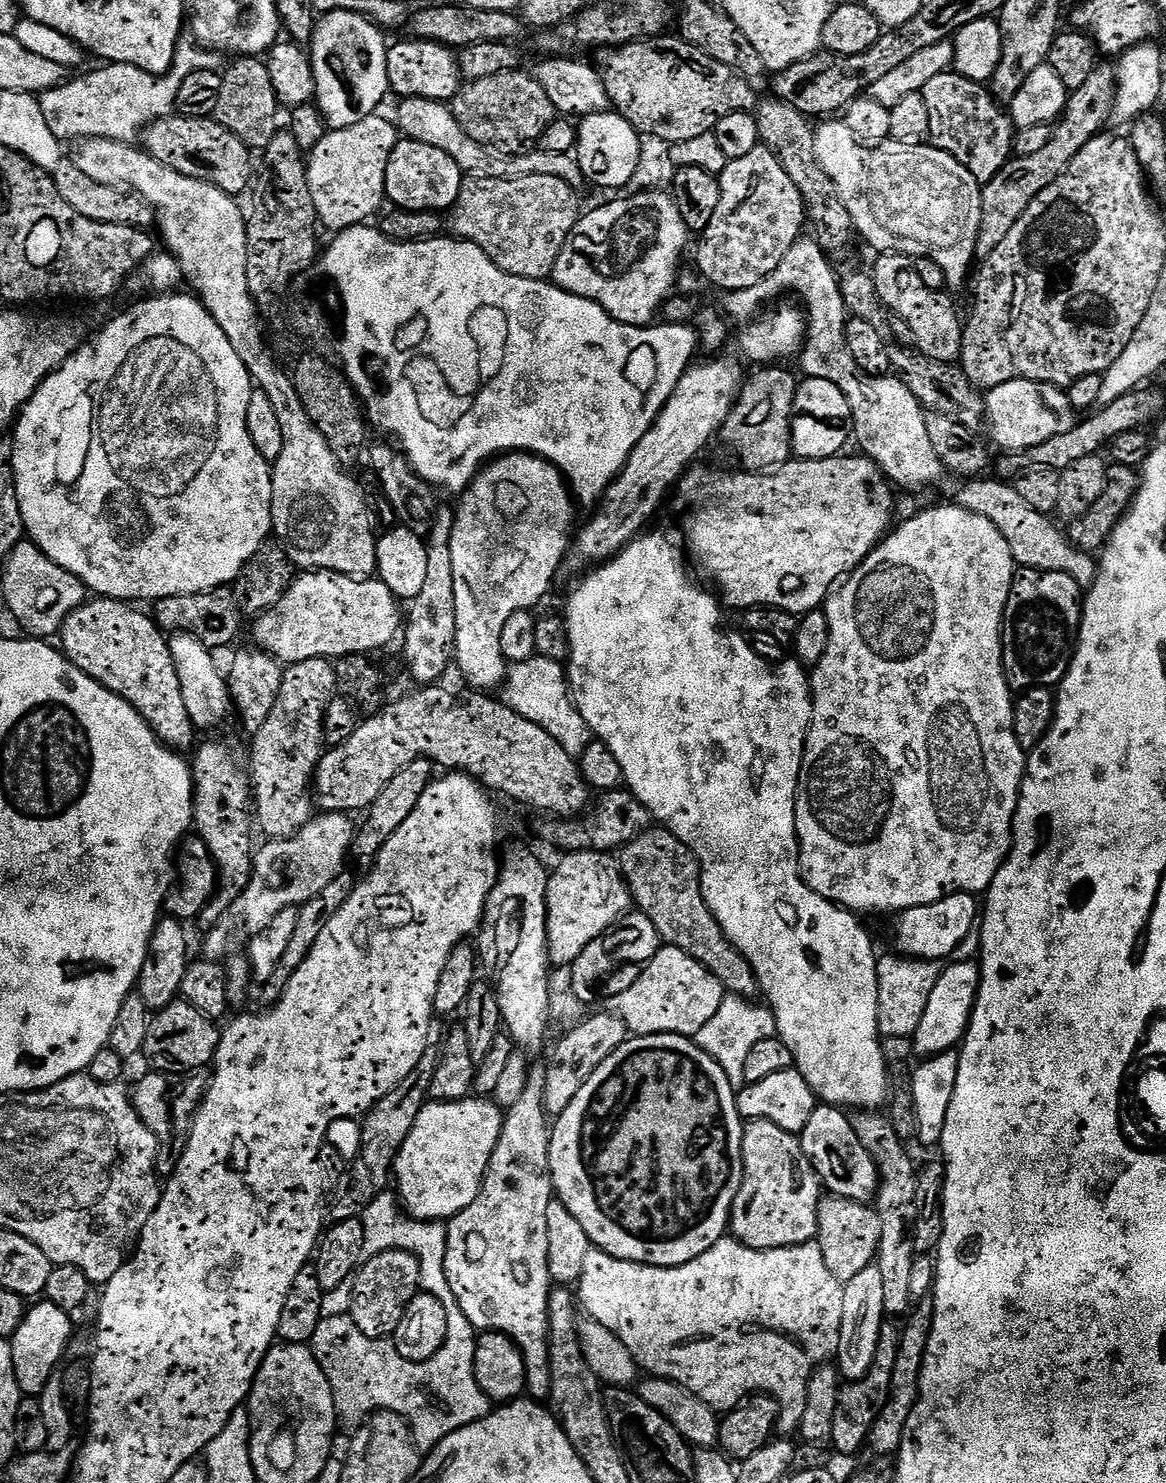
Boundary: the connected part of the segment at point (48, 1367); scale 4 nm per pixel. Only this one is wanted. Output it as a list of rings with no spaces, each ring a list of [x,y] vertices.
[[[45,1298],[33,1304],[36,1305],[33,1308],[31,1305],[25,1311],[22,1326],[18,1326],[10,1341],[14,1378],[21,1393],[28,1398],[38,1398],[44,1393],[50,1378],[57,1375],[58,1369],[65,1363],[64,1355],[67,1354],[68,1343],[72,1340],[73,1317],[66,1309],[60,1309],[54,1302]]]

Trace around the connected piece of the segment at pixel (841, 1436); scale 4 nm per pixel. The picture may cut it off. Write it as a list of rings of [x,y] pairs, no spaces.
[[[886,1322],[878,1338],[878,1354],[874,1354],[874,1366],[861,1380],[851,1381],[840,1390],[840,1411],[834,1418],[834,1430],[830,1441],[831,1447],[844,1456],[852,1456],[859,1448],[863,1449],[868,1443],[868,1431],[882,1414],[890,1394],[890,1377],[894,1374],[894,1358],[898,1358],[900,1345],[900,1328],[895,1323]]]

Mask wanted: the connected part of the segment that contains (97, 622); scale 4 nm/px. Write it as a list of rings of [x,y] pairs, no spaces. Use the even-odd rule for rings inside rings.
[[[89,599],[64,619],[58,633],[59,647],[69,662],[78,670],[82,670],[82,674],[94,678],[94,682],[125,700],[150,726],[150,730],[160,739],[161,744],[173,750],[184,750],[180,748],[188,747],[191,749],[197,743],[198,729],[194,722],[190,722],[190,713],[186,711],[186,702],[182,699],[182,686],[178,683],[178,672],[174,670],[174,660],[168,645],[169,637],[149,613],[147,616],[136,608],[139,607],[123,600]]]

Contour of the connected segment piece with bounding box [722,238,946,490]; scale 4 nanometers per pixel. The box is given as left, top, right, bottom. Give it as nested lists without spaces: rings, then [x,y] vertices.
[[[796,240],[794,246],[786,250],[786,258],[782,258],[782,262],[778,262],[775,270],[765,280],[758,282],[758,286],[729,292],[723,297],[723,315],[732,322],[751,322],[761,315],[765,306],[773,303],[772,296],[779,292],[797,292],[804,299],[802,308],[806,313],[804,347],[798,353],[803,375],[834,382],[834,386],[846,394],[846,402],[850,402],[852,411],[854,440],[860,443],[859,451],[867,459],[873,460],[897,489],[928,488],[939,482],[940,475],[945,475],[946,469],[938,454],[934,454],[934,445],[926,430],[928,416],[925,409],[921,408],[918,398],[914,398],[914,394],[910,394],[908,387],[895,375],[871,376],[861,370],[858,362],[854,362],[846,346],[844,333],[844,325],[848,323],[850,313],[840,293],[838,272],[832,269],[827,259],[831,260],[820,247],[819,240]]]

